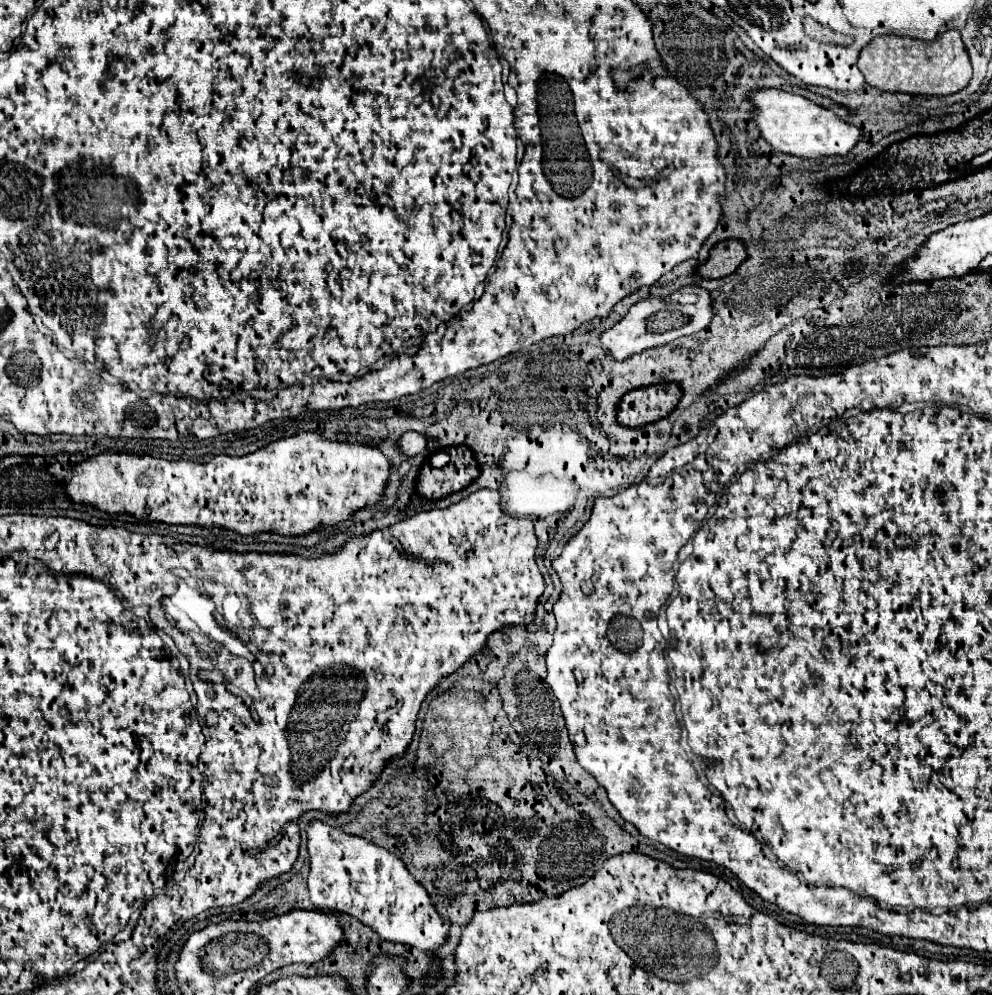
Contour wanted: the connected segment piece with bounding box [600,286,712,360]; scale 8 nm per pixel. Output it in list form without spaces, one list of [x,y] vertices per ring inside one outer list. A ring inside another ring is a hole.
[[[684,286],[668,298],[642,298],[630,308],[630,312],[620,322],[600,334],[600,346],[606,348],[616,360],[626,360],[628,356],[638,354],[646,348],[662,346],[680,336],[698,332],[700,328],[706,328],[710,324],[710,300],[710,294],[700,286]]]

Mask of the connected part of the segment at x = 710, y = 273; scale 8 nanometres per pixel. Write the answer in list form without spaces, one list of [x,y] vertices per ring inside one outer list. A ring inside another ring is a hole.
[[[740,240],[718,242],[704,264],[696,266],[696,274],[702,278],[724,278],[732,274],[740,262],[746,260],[746,250]]]

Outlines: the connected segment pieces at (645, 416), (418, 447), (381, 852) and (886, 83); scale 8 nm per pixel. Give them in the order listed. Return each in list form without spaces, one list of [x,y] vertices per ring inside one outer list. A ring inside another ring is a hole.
[[[656,384],[636,388],[622,396],[616,406],[616,420],[624,428],[640,428],[666,418],[680,400],[676,384]]]
[[[406,432],[406,434],[400,436],[398,446],[400,446],[400,452],[402,452],[402,454],[406,454],[408,458],[412,458],[412,456],[424,452],[426,440],[424,440],[424,436],[420,436],[418,432]]]
[[[310,820],[308,828],[310,900],[320,910],[348,914],[372,928],[380,938],[398,940],[426,952],[434,952],[448,932],[448,922],[438,916],[428,892],[410,876],[404,862],[366,838],[346,834],[322,820]]]
[[[948,30],[934,42],[904,36],[876,36],[862,48],[858,68],[870,86],[886,92],[906,92],[912,96],[954,94],[966,88],[972,78],[970,58],[958,30]]]

